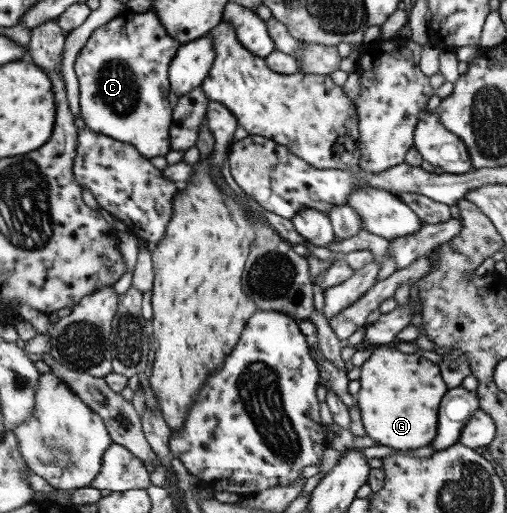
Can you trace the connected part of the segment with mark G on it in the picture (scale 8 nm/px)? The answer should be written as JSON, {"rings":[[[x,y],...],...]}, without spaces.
{"rings":[[[392,344],[375,347],[360,368],[360,391],[355,400],[366,435],[380,446],[400,451],[430,446],[438,429],[438,405],[449,390],[438,365],[417,353],[401,353]]]}

